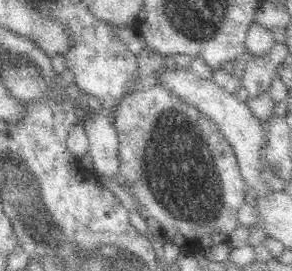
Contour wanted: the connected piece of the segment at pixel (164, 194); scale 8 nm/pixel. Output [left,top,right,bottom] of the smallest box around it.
[111,84,247,250]

